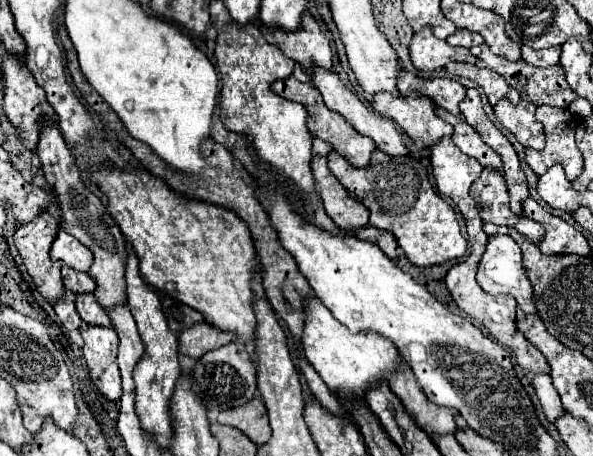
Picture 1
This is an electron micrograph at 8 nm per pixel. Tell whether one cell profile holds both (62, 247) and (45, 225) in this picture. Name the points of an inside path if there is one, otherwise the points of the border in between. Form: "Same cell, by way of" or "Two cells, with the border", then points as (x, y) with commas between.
Two cells, with the border (59, 228), (50, 249), (50, 257), (52, 261), (61, 261), (63, 265)

